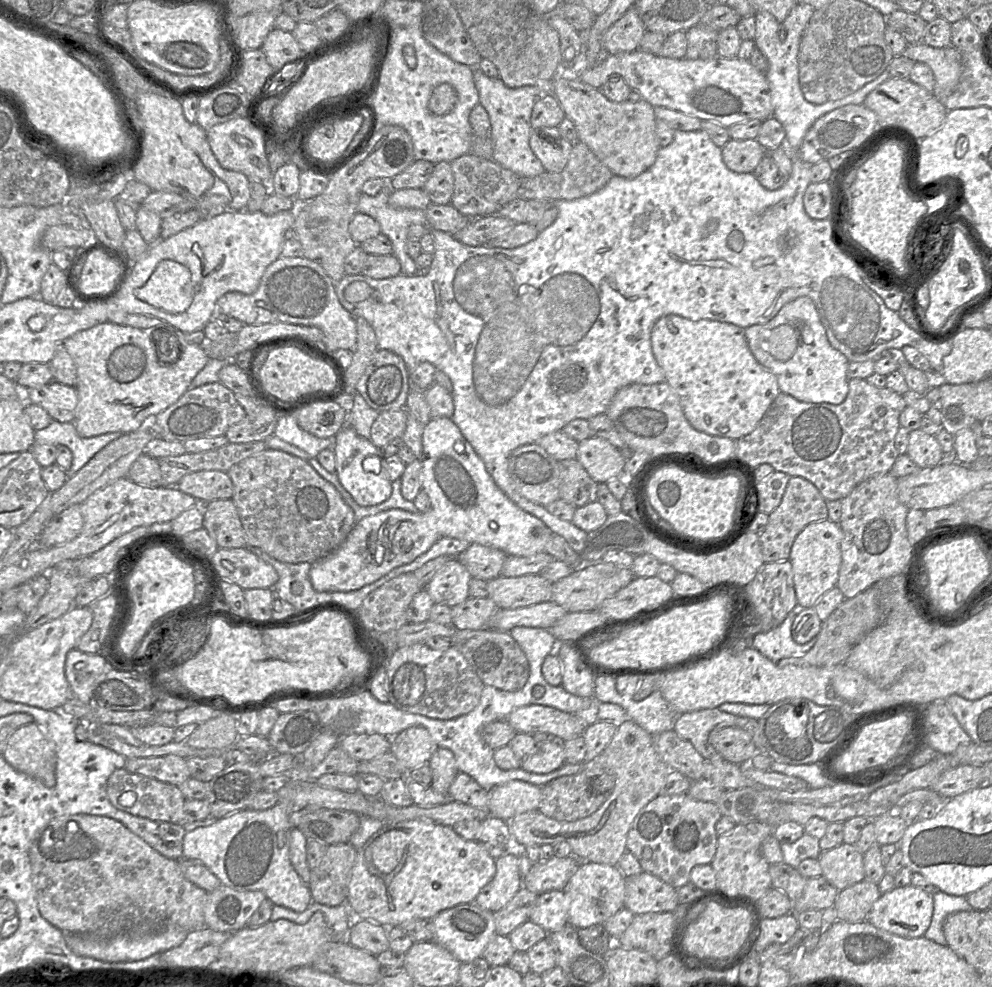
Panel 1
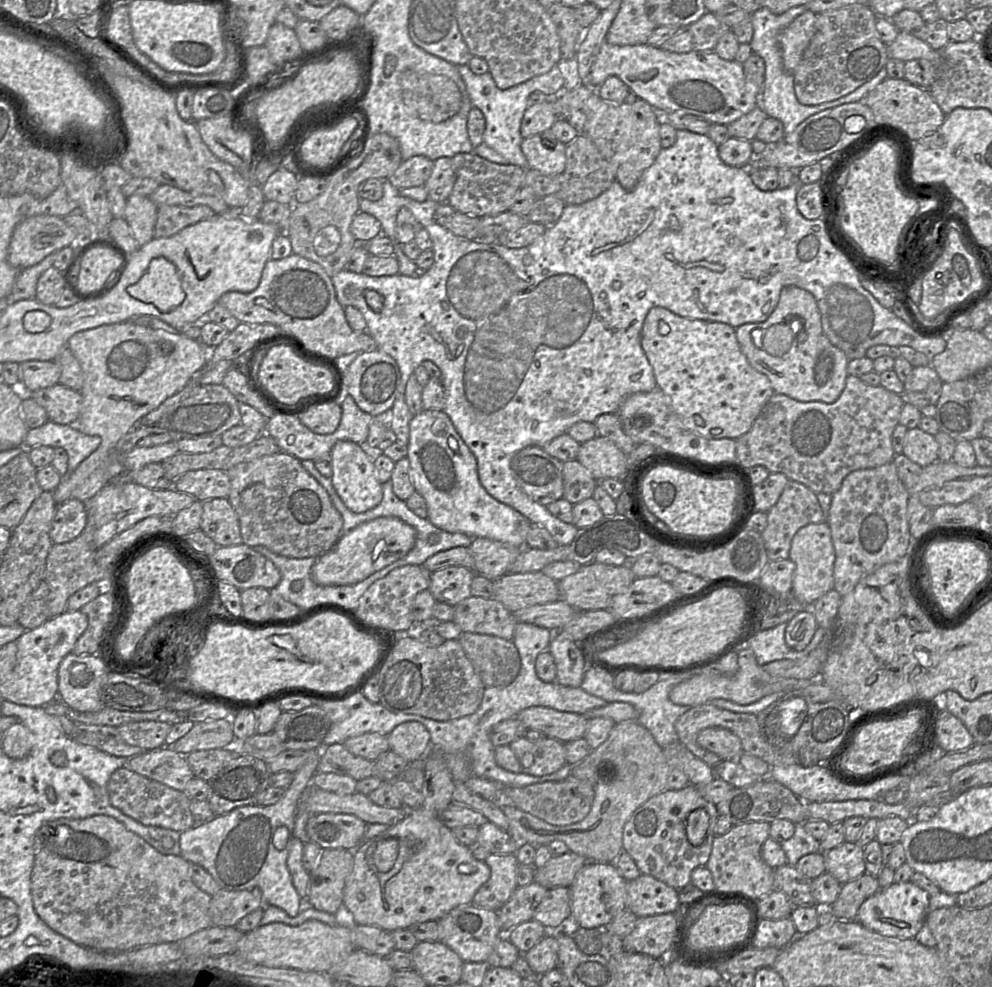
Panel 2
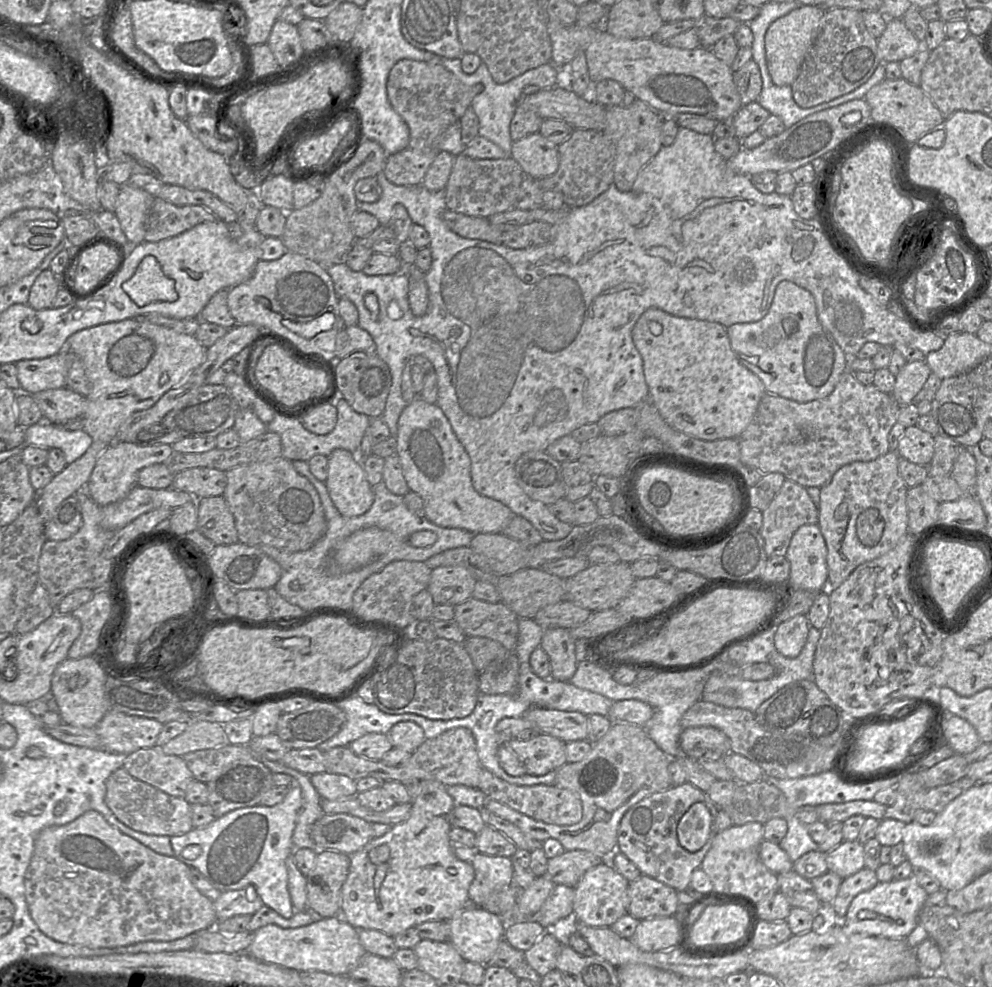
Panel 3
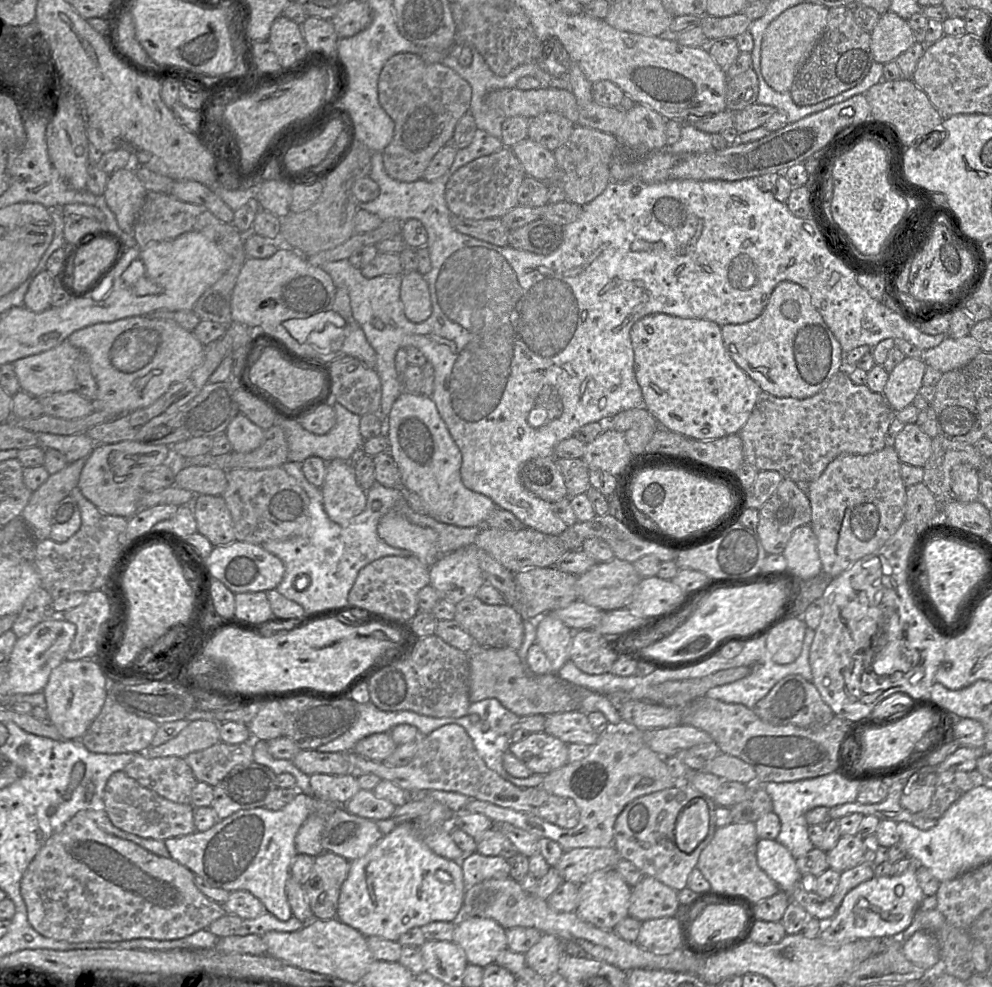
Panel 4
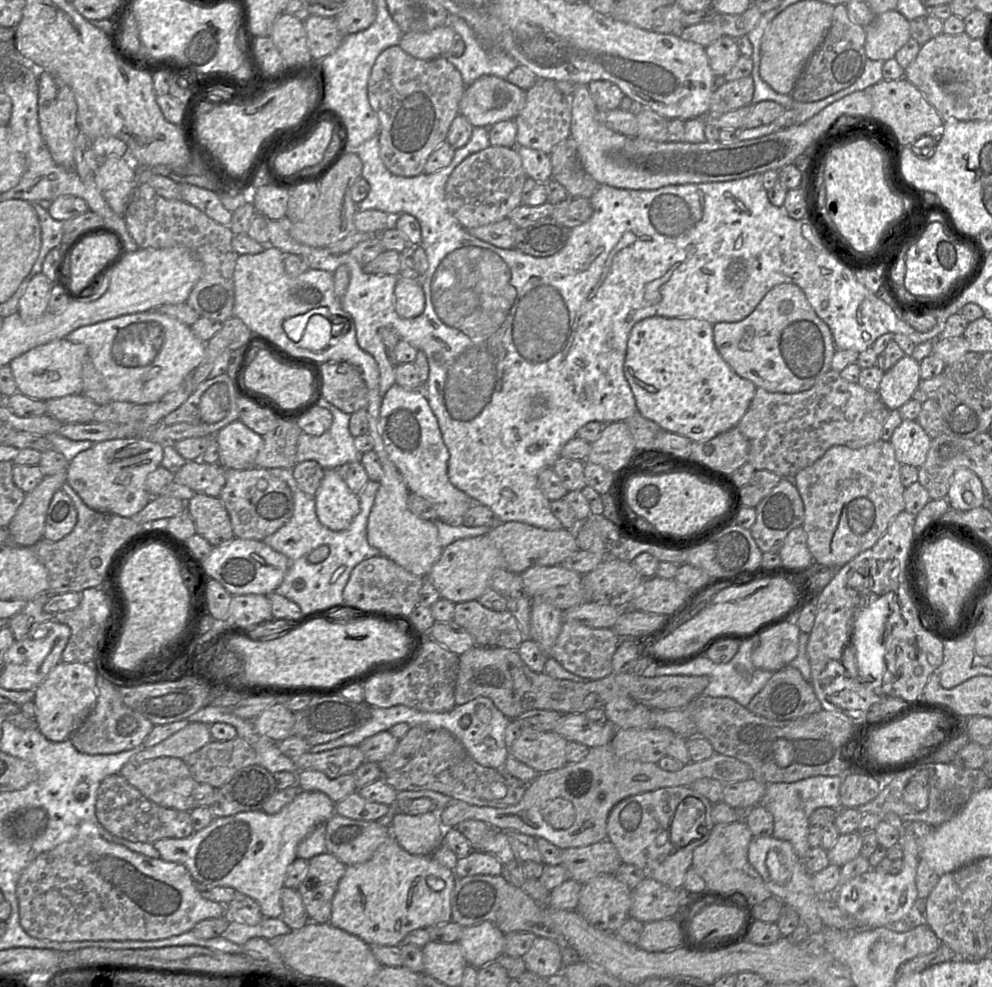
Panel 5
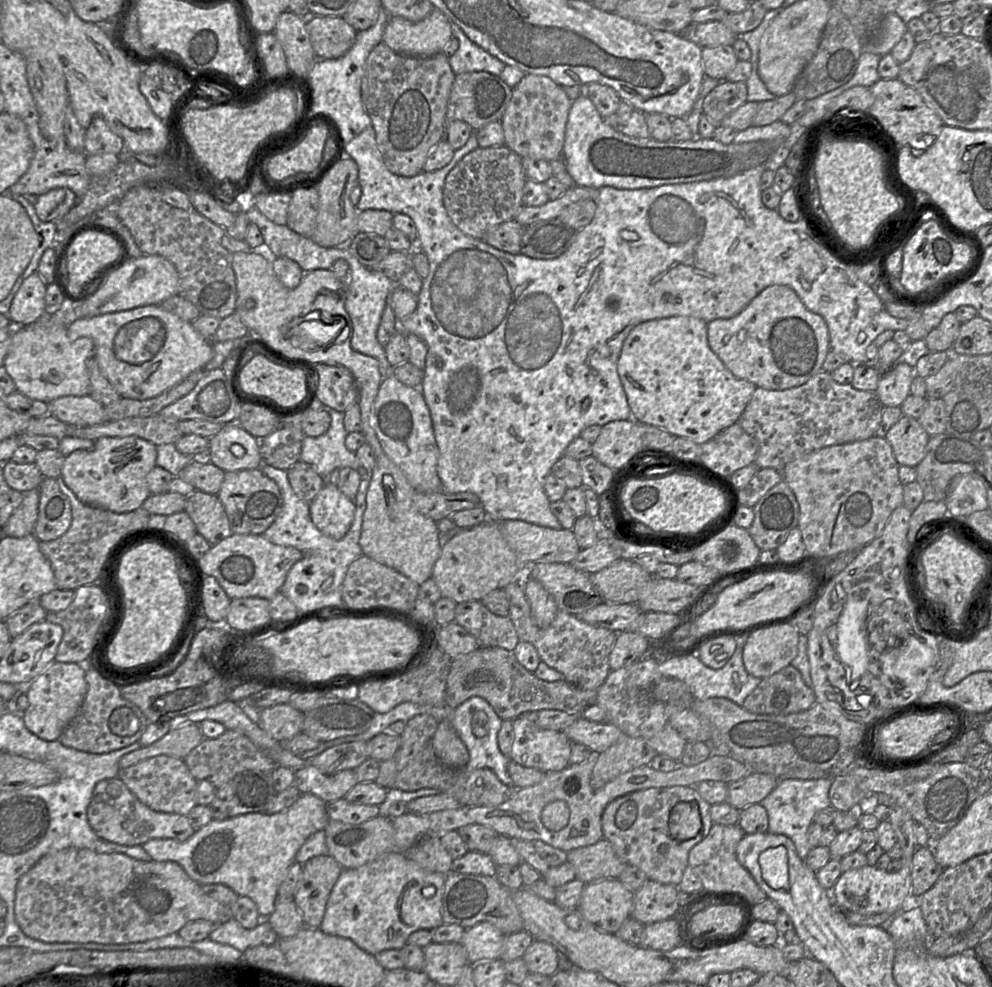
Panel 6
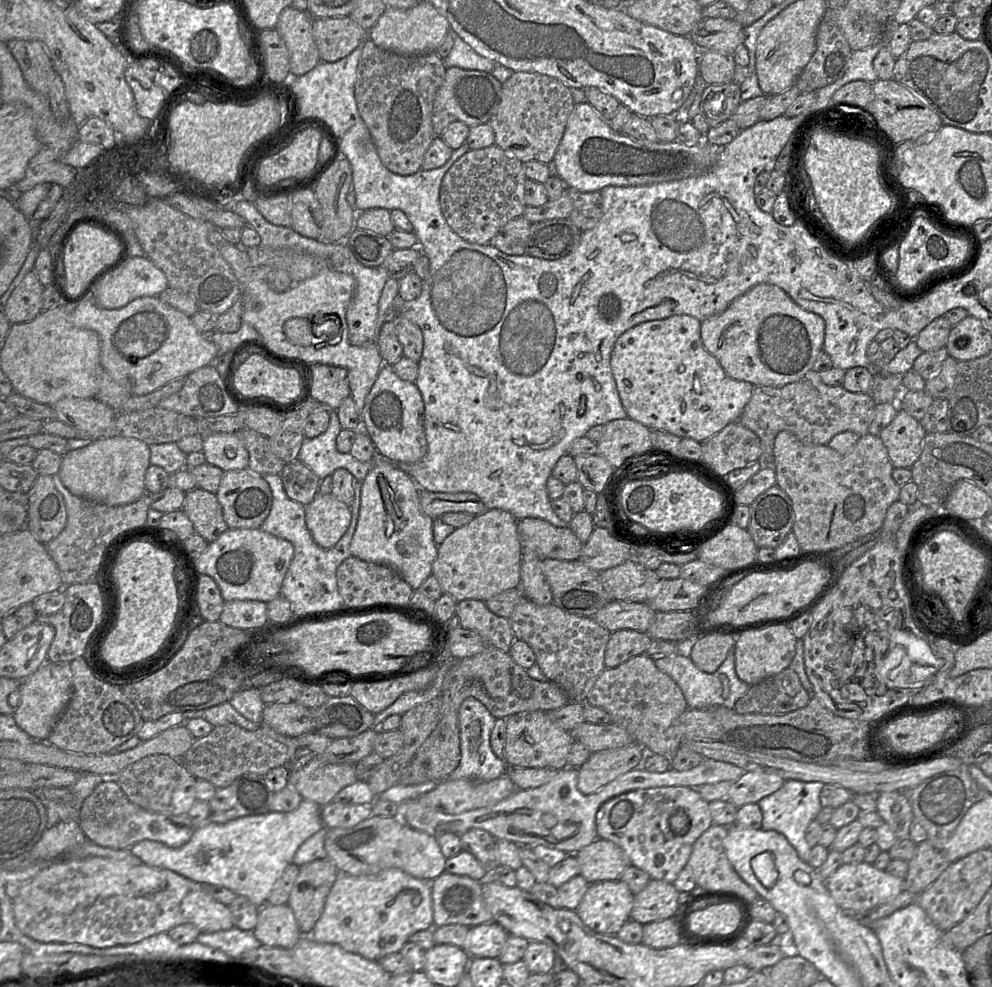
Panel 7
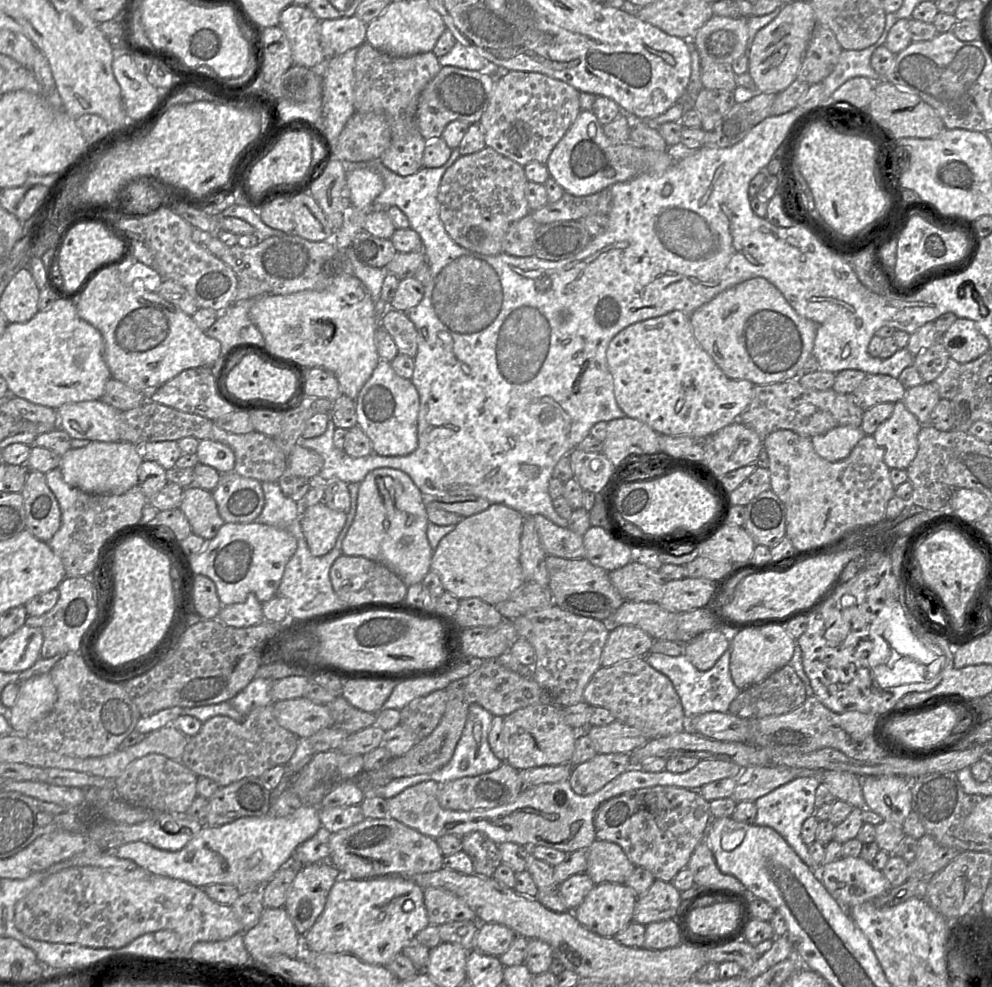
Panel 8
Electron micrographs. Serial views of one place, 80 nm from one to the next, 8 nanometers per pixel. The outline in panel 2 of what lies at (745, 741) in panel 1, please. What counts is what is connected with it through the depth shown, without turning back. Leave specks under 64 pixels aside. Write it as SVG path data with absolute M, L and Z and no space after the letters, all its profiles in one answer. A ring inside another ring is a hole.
M722 727L701 730L697 736L697 743L717 754L722 760L737 760L743 754L740 738Z

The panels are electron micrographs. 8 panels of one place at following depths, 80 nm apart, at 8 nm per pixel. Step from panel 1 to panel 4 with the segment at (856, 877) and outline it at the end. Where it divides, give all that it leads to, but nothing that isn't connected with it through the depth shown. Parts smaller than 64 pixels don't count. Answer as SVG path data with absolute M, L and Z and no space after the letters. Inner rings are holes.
M842 835L827 853L829 867L841 873L865 862L863 839L858 835Z

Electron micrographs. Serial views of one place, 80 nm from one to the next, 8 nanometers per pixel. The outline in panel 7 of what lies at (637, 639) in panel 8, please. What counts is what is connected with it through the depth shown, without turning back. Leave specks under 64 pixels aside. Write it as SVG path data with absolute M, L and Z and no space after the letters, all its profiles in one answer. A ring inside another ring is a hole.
M634 630L611 632L605 650L605 667L615 668L632 657L644 654L650 647L652 640L648 633Z

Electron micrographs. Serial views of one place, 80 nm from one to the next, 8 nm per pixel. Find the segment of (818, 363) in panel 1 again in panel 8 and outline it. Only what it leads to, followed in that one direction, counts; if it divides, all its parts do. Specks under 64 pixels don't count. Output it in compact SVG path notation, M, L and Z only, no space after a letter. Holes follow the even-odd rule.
M763 277L751 278L727 288L693 311L689 318L695 339L726 376L749 380L754 385L797 379L804 363L812 355L817 332L817 324L800 316L779 289Z

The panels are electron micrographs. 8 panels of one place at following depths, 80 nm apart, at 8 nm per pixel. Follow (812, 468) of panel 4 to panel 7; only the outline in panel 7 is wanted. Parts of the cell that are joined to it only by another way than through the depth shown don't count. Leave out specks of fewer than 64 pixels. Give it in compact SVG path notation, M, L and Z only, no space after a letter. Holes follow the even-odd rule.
M810 370L801 379L782 387L754 386L752 396L738 421L760 438L763 454L773 455L775 437L781 431L789 431L802 442L812 445L827 444L832 437L844 431L852 431L860 436L869 434L875 407L876 402L870 393L853 393L842 386L828 386L822 382L819 372Z

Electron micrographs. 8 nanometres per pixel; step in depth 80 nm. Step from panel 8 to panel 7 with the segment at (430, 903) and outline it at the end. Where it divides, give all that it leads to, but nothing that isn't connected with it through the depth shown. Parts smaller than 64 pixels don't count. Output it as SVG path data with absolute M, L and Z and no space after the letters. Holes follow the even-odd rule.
M443 872L431 881L431 898L434 927L463 925L471 928L493 922L492 914L483 899L482 881Z

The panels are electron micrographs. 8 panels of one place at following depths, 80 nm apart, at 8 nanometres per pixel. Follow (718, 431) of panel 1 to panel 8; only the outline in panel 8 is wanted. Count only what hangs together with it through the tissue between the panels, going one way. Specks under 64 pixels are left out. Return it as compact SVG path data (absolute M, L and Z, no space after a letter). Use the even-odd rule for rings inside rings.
M675 310L662 316L636 322L626 327L615 335L610 341L606 351L606 362L613 379L614 396L616 402L627 417L644 422L658 434L689 436L702 441L704 438L716 433L739 418L740 414L745 411L752 400L755 385L749 380L735 380L726 376L712 357L699 345L695 339L689 316L690 315L687 315L682 311Z

